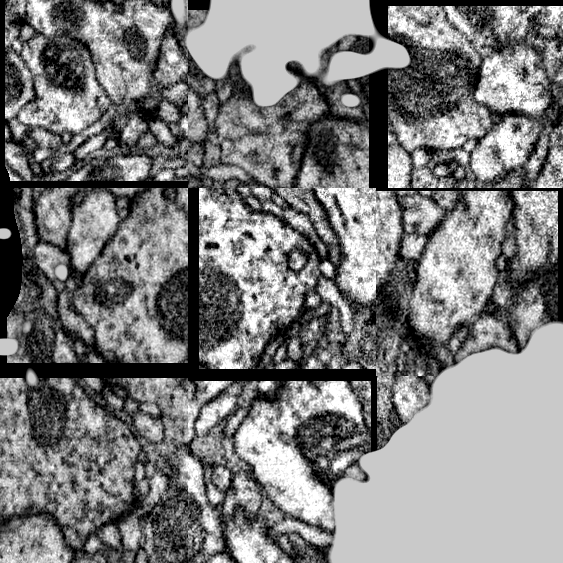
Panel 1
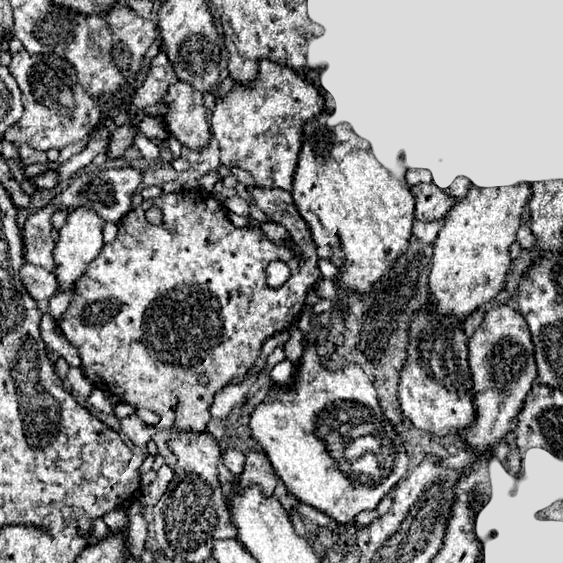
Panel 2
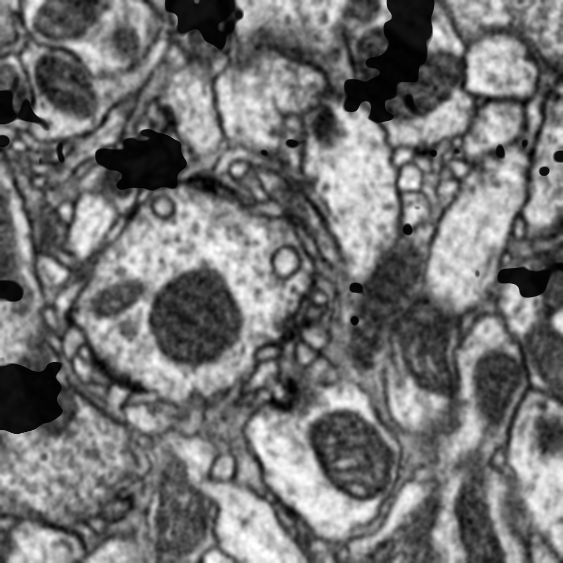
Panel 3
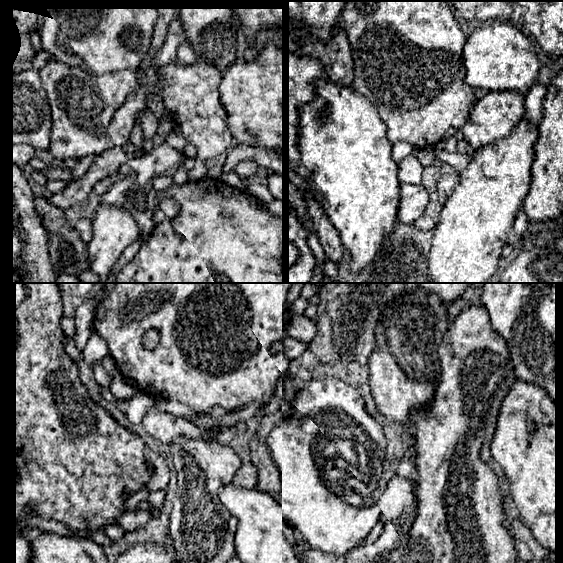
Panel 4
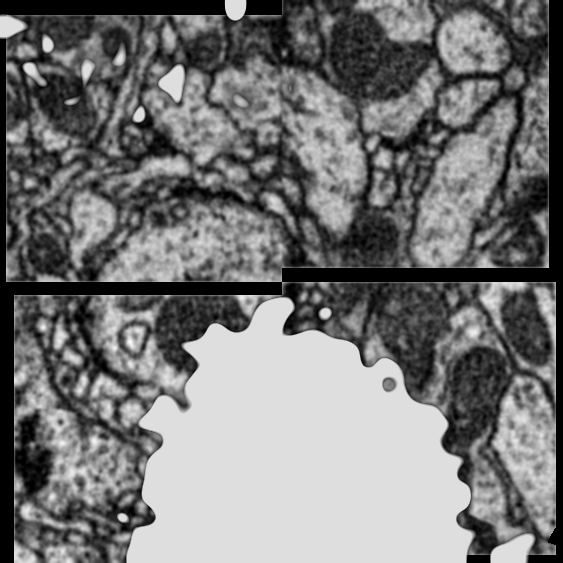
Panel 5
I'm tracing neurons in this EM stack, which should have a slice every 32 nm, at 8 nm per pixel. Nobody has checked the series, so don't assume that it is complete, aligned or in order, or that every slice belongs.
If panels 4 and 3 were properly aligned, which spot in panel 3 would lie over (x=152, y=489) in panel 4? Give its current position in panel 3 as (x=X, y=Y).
(x=130, y=478)

